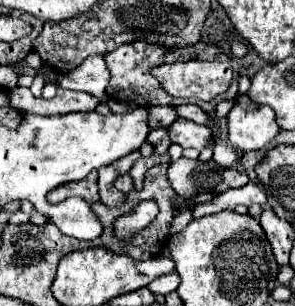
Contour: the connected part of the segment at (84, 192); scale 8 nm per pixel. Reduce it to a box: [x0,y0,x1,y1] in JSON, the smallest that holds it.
[48,169,100,203]

